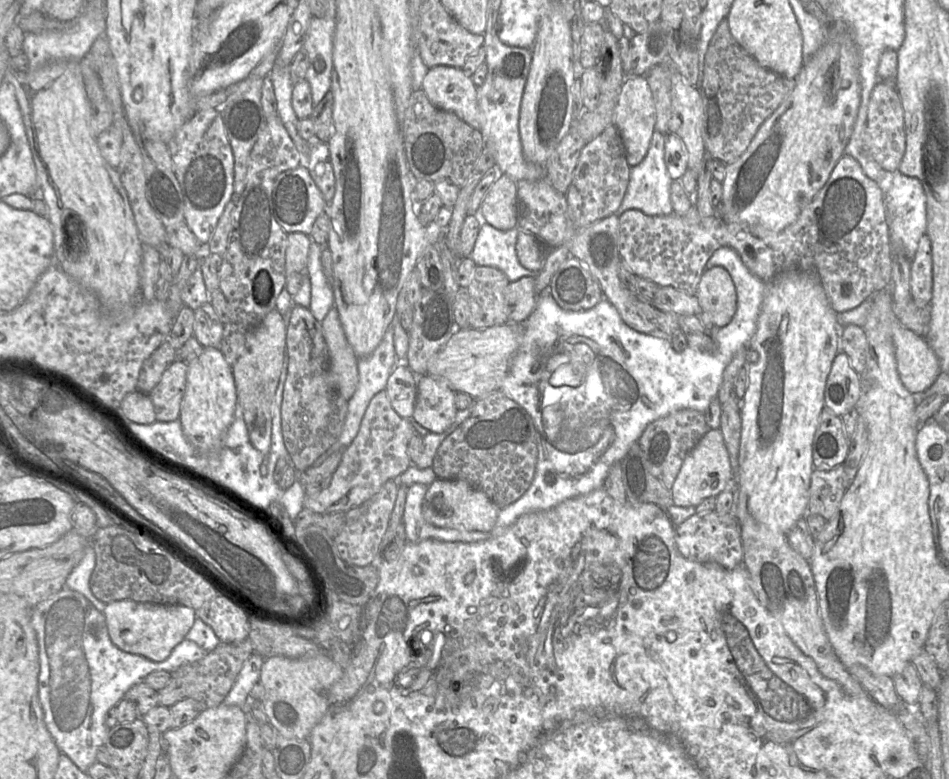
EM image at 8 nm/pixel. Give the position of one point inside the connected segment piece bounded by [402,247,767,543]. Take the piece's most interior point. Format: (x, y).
(591, 384)

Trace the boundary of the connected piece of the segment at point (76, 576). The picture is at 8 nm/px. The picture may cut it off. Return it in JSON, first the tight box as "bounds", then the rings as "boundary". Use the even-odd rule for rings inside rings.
{"bounds":[65,540,108,612],"boundary":[[[89,540],[83,558],[67,577],[65,587],[81,593],[97,610],[103,612],[108,603],[97,599],[90,589],[90,577],[95,565],[95,552]]]}

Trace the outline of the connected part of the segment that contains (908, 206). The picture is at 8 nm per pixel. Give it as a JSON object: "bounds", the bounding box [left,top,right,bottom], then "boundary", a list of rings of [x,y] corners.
{"bounds":[885,172,927,258],"boundary":[[[894,172],[892,186],[885,192],[886,219],[892,253],[914,258],[921,237],[927,233],[927,199],[922,183],[914,177]]]}

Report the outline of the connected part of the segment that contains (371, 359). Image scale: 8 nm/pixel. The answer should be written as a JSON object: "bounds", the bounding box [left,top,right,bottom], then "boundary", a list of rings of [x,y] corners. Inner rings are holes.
{"bounds":[313,326,397,466],"boundary":[[[390,326],[380,344],[369,355],[360,357],[358,360],[358,384],[353,396],[348,400],[348,410],[344,423],[343,430],[338,440],[321,456],[319,456],[313,463],[313,466],[320,466],[329,456],[339,450],[344,450],[356,437],[361,421],[371,399],[379,392],[385,391],[387,380],[396,364],[397,356],[394,345],[394,330]]]}

